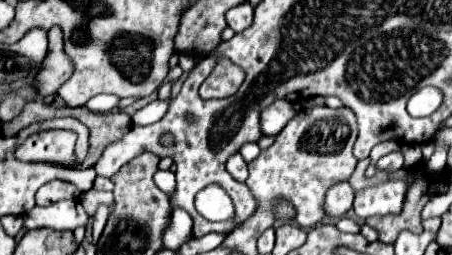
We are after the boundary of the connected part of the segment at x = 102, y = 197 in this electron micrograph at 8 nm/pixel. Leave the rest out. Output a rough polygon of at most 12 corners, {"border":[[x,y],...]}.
{"border":[[94,189],[82,193],[79,200],[91,218],[104,204],[114,205],[112,192]]}

